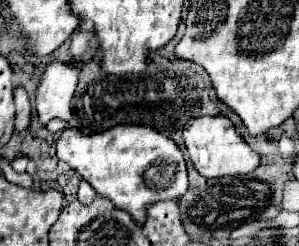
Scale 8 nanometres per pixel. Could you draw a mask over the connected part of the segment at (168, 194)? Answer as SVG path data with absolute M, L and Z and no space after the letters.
M117 125L109 133L83 135L65 129L57 141L57 157L73 167L97 195L127 211L137 223L147 217L147 207L157 201L181 199L187 193L187 167L179 147L163 133L143 125Z

